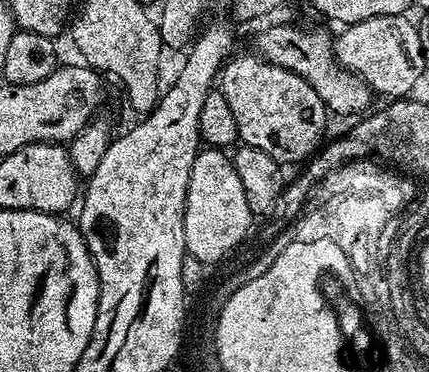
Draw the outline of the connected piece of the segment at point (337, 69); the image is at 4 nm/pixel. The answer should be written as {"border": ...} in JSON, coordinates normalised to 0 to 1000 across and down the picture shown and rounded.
{"border":[[[625,67],[597,99],[594,140],[629,172],[685,191],[713,212],[713,223],[741,245],[741,266],[751,266],[767,306],[795,304],[802,315],[818,304],[839,309],[869,280],[872,253],[858,226],[783,161],[772,86],[765,91],[755,78],[688,78],[681,67]]]}

